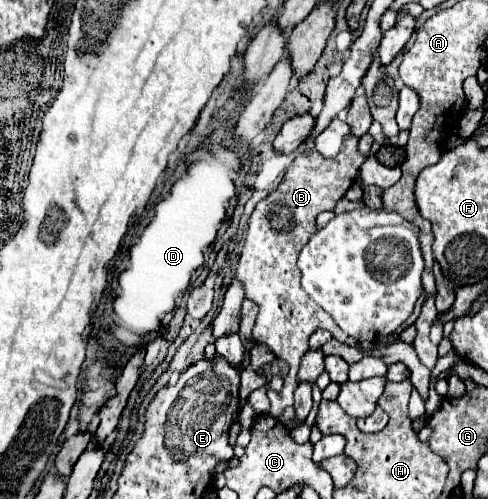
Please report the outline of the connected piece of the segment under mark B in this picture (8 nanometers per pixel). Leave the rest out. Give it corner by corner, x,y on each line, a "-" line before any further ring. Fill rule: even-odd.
355,136
347,138
337,158
323,158
315,150
301,152
289,166
283,182
265,200
257,204
257,208
249,218
249,230
235,276
243,280
245,296
259,306
259,314
253,326
253,340
259,344
267,344
277,358
289,362
291,366
289,374
285,376
283,390
267,392
271,400
269,414
275,418
281,414
283,408
293,406
299,360
309,350
307,340
311,332
315,332
317,328
325,328
333,334
333,338
361,348
359,342
347,338
347,334
339,330
335,320
325,310
315,306
315,302
311,302
311,298
305,294
305,290
299,284
297,256
299,250
307,244
307,238
317,230
315,228
317,214
335,208
335,204
345,196
347,188
355,182
363,162
365,156
359,154

